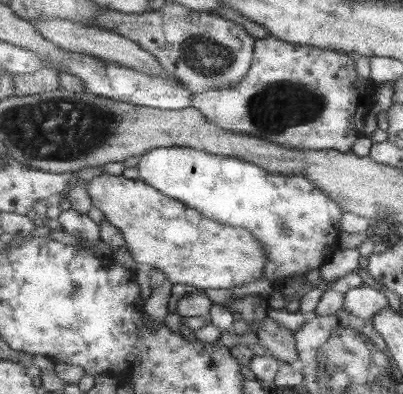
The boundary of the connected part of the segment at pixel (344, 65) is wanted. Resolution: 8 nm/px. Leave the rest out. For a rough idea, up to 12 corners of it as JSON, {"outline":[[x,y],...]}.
{"outline":[[268,36],[230,89],[226,130],[349,153],[376,84],[356,57]]}

